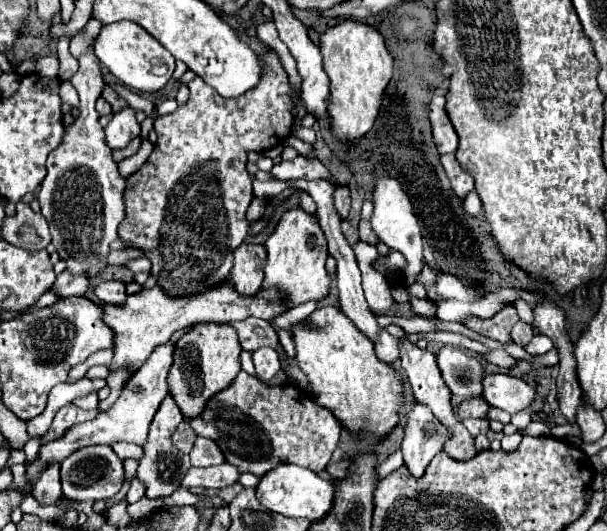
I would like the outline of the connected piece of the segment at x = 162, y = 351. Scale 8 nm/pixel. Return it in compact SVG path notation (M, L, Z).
M166 343L160 345L152 351L152 355L148 357L148 361L136 371L136 375L132 375L132 379L126 383L122 395L118 397L118 401L112 405L110 411L100 413L96 419L86 421L78 427L72 427L62 439L54 441L54 443L46 443L44 447L40 447L40 457L36 463L28 465L26 475L30 479L30 483L34 483L34 479L38 479L38 475L44 471L44 467L50 461L64 461L70 453L74 453L76 449L88 447L88 445L110 445L114 441L130 441L130 443L146 443L146 435L148 435L148 425L150 419L154 417L154 413L158 411L160 403L164 401L164 397L168 395L168 371L172 367L172 355L174 355L174 343Z

